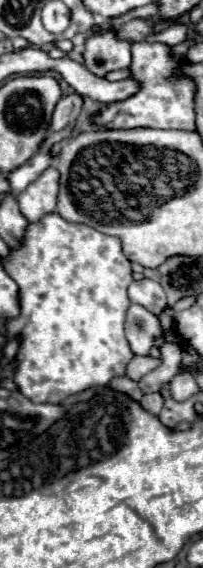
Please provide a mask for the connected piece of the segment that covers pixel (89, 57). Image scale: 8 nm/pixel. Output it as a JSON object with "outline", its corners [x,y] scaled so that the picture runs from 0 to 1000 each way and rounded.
{"outline":[[[567,48],[507,58],[468,55],[419,72],[409,107],[419,118],[488,136],[567,121],[626,121],[645,107],[645,76],[626,69],[586,69]]]}

